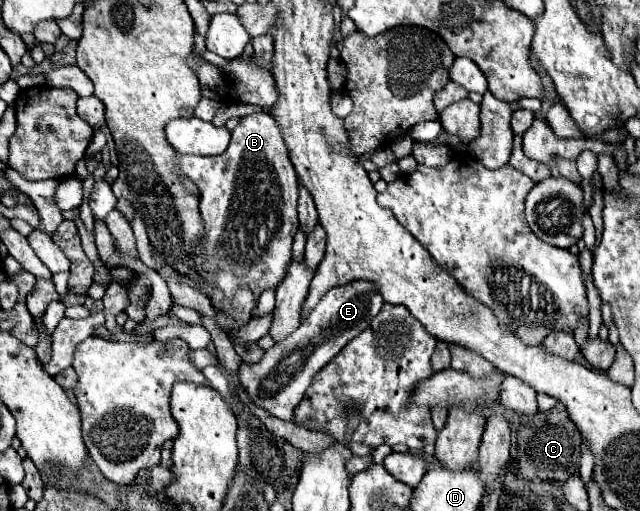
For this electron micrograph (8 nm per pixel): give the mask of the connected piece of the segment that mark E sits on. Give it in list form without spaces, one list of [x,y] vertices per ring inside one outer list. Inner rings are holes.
[[[352,281],[348,285],[340,285],[330,289],[320,303],[312,309],[306,323],[300,325],[292,335],[288,335],[282,343],[270,347],[258,363],[242,363],[240,365],[240,381],[250,397],[252,403],[264,407],[272,415],[284,421],[294,419],[294,407],[304,397],[306,387],[310,385],[312,377],[334,357],[338,351],[352,341],[358,333],[362,333],[372,317],[382,307],[382,295],[376,283],[368,281]]]

